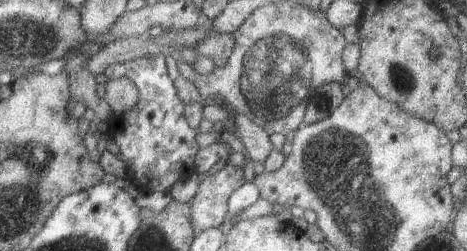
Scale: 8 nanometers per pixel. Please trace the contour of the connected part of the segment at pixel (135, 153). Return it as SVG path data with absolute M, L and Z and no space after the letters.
M163 54L143 56L130 62L109 66L104 73L104 84L129 78L139 88L139 104L119 116L113 128L114 141L119 146L118 157L130 169L130 179L138 190L147 192L170 191L177 182L195 172L195 132L183 118L183 106L176 82L167 72Z

